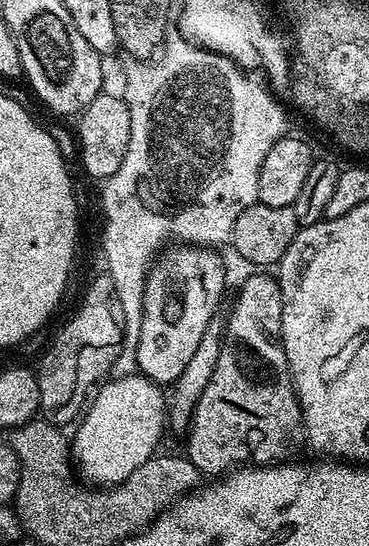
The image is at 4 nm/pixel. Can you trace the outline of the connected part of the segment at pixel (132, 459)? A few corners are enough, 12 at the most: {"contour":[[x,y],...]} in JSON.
{"contour":[[133,372],[91,395],[70,438],[85,483],[153,458],[166,394]]}

